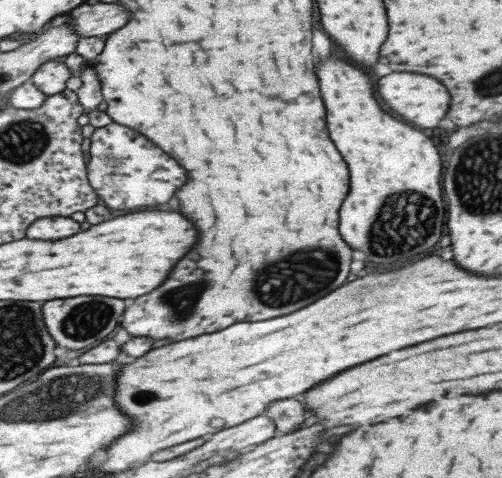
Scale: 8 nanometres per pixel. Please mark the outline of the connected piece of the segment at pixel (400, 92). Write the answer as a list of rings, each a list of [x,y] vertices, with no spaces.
[[[388,73],[388,75],[378,79],[376,93],[378,93],[380,101],[390,111],[394,111],[396,115],[404,117],[406,121],[410,121],[418,127],[426,127],[426,129],[436,127],[438,121],[444,117],[446,107],[448,107],[446,89],[436,79],[420,75],[420,73]]]

